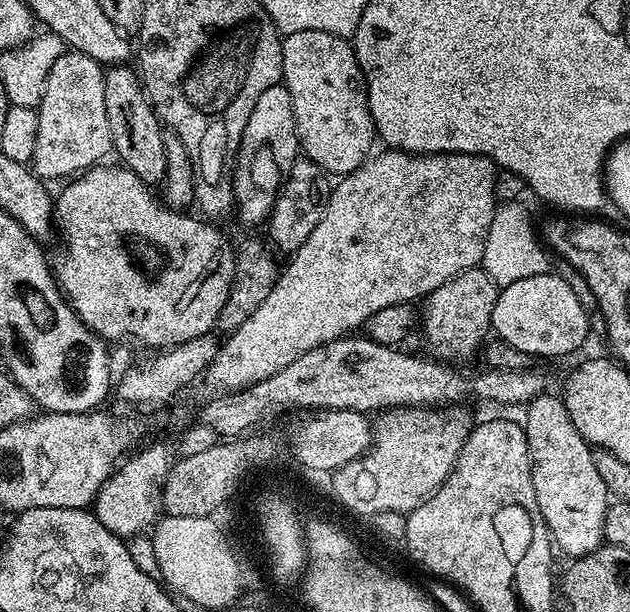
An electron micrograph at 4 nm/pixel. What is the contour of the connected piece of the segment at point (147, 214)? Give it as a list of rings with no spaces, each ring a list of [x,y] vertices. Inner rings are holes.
[[[101,162],[69,179],[68,184],[61,190],[60,196],[54,200],[54,224],[57,229],[64,231],[64,253],[54,260],[54,275],[60,286],[61,292],[68,297],[68,303],[78,314],[78,318],[87,328],[96,333],[101,340],[120,344],[123,340],[133,340],[136,344],[145,344],[148,350],[163,350],[173,344],[190,342],[190,338],[209,335],[216,328],[216,319],[226,306],[226,298],[230,294],[230,286],[234,278],[234,266],[236,265],[236,253],[234,244],[231,244],[215,223],[195,215],[187,216],[184,210],[173,210],[164,203],[159,195],[152,196],[153,189],[136,177],[129,168],[117,166],[115,163]]]

